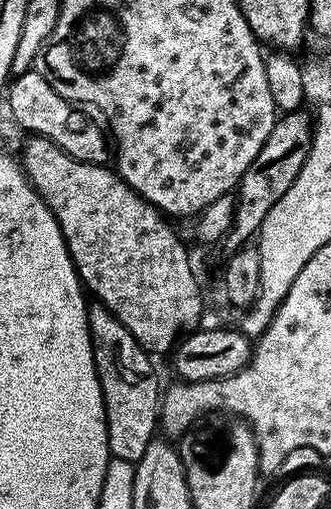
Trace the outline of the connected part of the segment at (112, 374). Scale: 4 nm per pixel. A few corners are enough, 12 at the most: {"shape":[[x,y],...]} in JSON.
{"shape":[[100,303],[88,327],[109,453],[135,464],[158,430],[155,361]]}

